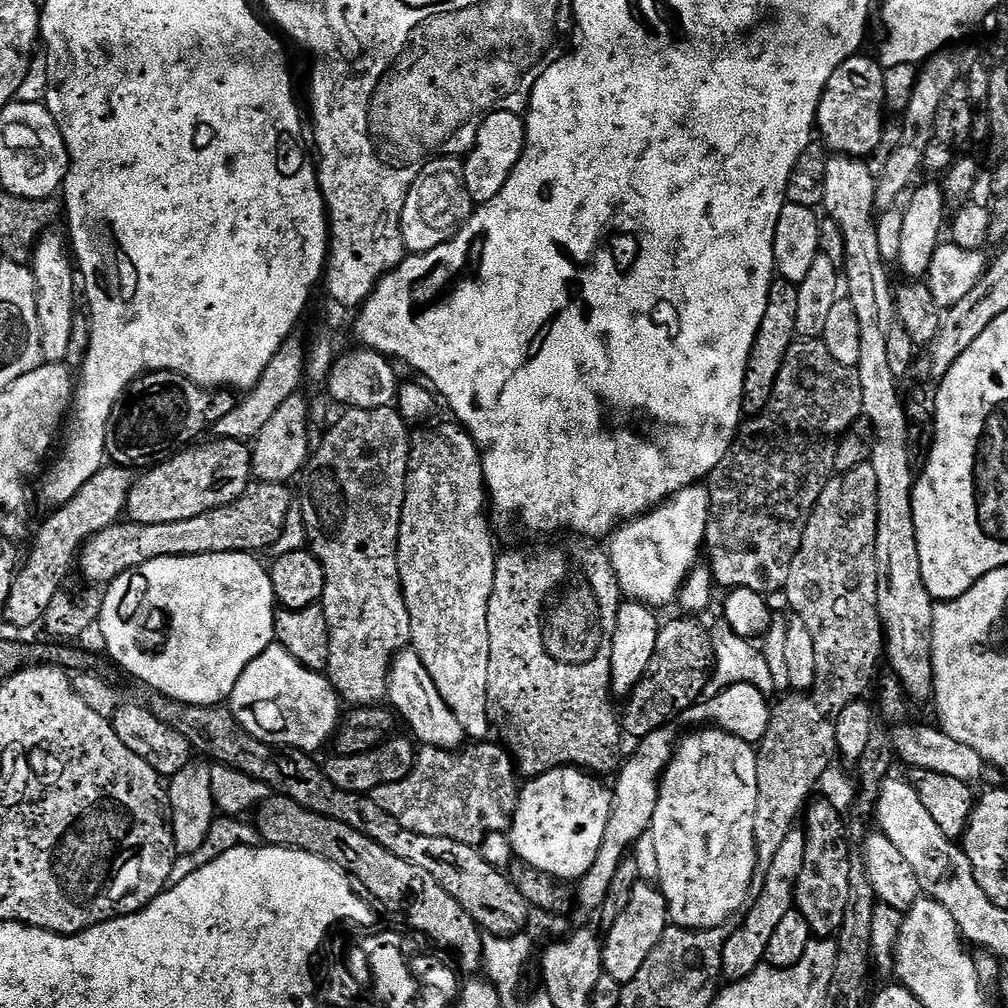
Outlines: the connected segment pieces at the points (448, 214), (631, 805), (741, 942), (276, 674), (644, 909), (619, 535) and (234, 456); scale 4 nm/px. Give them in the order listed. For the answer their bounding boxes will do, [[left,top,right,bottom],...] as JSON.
[[400,158,474,254],[574,726,678,914],[722,830,807,981],[230,642,342,754],[602,882,669,986],[610,482,711,610],[126,438,253,524]]

